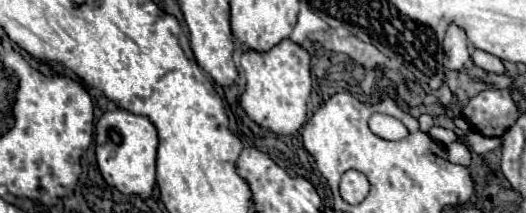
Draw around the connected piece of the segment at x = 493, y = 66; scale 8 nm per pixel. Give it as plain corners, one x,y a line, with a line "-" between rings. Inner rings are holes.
472,50
472,60
476,66
488,70
488,72
496,72
496,74
504,74
504,64
500,58
484,52
484,50

